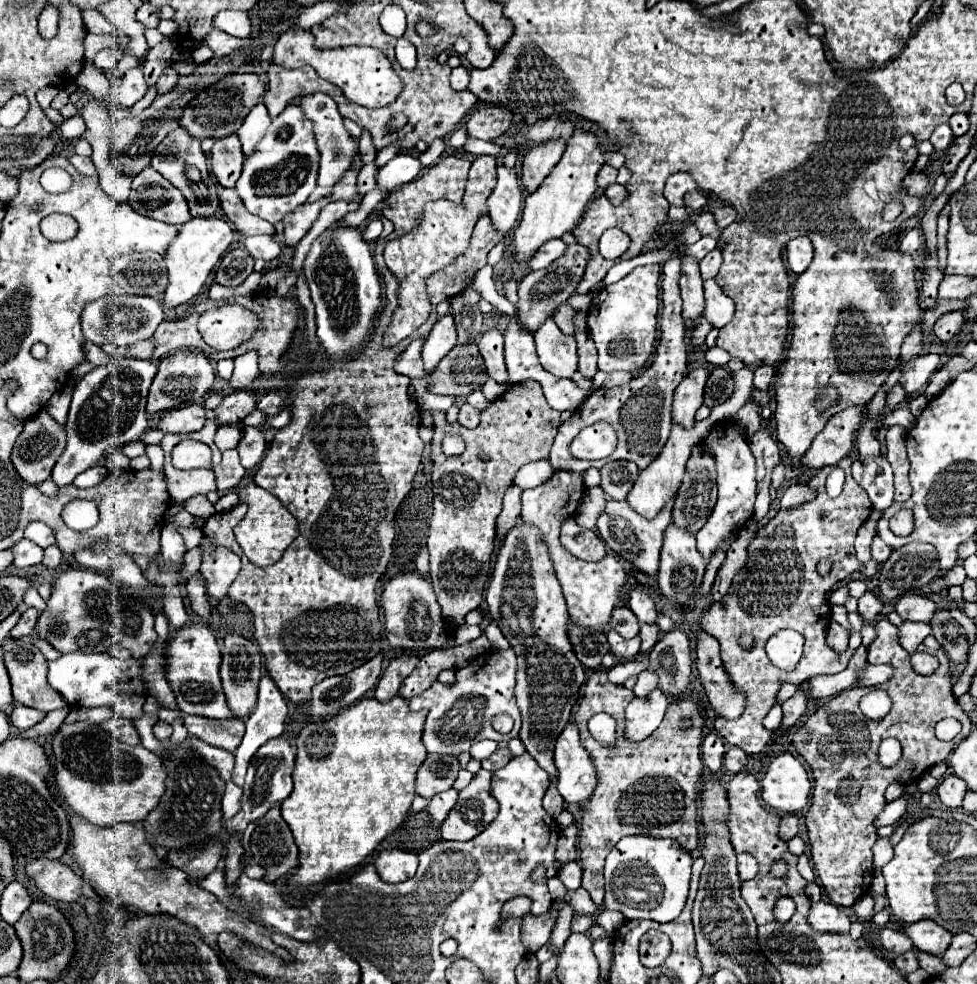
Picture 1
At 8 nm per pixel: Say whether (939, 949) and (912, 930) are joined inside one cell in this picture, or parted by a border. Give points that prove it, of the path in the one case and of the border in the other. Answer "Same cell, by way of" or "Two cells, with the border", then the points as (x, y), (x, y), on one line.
Same cell, by way of (926, 939)

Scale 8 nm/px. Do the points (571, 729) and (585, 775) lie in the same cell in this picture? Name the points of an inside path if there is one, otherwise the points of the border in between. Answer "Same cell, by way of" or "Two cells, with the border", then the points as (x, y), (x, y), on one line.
Same cell, by way of (574, 752)

